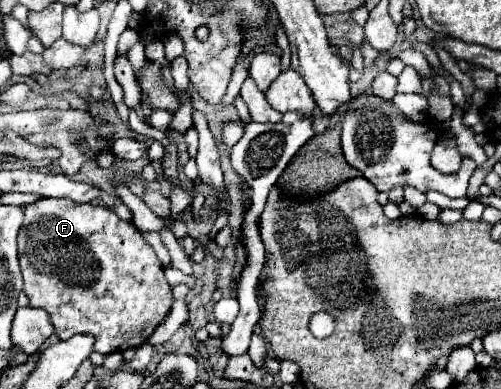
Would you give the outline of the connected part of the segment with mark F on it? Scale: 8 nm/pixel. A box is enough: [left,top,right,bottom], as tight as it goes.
[18,199,174,355]

